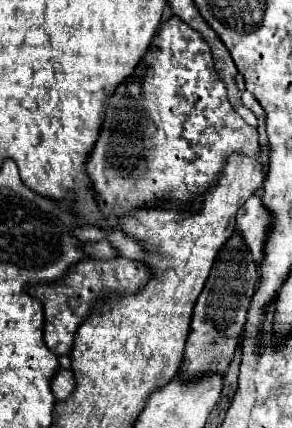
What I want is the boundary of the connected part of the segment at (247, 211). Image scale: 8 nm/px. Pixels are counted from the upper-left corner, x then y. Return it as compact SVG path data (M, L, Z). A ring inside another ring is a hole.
M257 194L251 200L247 200L245 206L237 212L237 232L245 236L245 244L251 250L255 262L261 262L263 258L263 244L269 222L269 212L263 208Z

